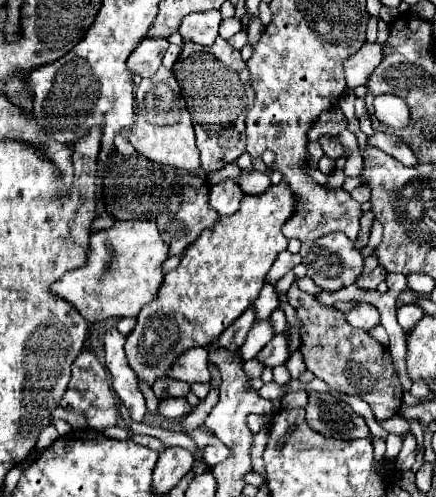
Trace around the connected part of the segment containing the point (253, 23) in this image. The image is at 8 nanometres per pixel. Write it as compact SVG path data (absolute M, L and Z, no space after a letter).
M253 18L249 20L248 27L248 40L247 44L254 46L257 41L259 41L265 27L262 24L261 20L258 18Z

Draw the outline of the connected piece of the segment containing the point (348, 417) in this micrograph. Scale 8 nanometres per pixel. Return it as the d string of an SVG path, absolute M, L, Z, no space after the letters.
M311 393L307 411L307 425L331 439L361 439L371 437L371 431L363 417L359 417L347 403L335 401L327 393Z

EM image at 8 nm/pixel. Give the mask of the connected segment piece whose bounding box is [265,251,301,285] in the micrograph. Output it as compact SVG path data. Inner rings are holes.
M283 251L283 253L279 253L279 257L277 257L277 261L275 261L275 265L271 267L271 271L267 273L267 277L265 277L265 283L269 283L269 285L275 285L293 265L299 265L301 263L301 257L299 257L299 253L297 255L293 255L293 253L289 253L289 251Z

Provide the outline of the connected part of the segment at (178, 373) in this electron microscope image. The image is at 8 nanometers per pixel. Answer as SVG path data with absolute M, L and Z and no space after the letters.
M195 347L189 349L185 353L181 353L169 367L167 377L177 379L177 381L185 381L185 383L207 383L211 381L211 373L207 367L207 351L203 347Z

